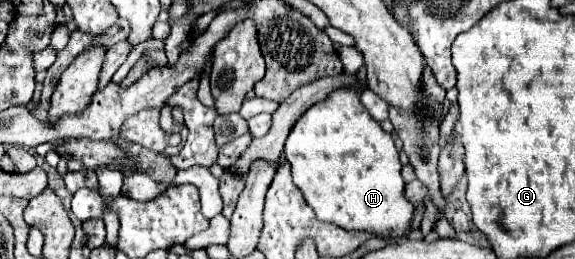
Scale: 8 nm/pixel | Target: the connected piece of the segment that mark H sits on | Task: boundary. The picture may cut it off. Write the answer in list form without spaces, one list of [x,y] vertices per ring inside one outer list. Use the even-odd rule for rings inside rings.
[[[353,84],[351,88],[337,88],[337,92],[331,92],[327,100],[311,106],[311,110],[293,124],[285,142],[285,156],[293,166],[293,184],[301,188],[307,204],[323,222],[337,224],[345,230],[367,230],[375,236],[405,236],[413,218],[413,206],[403,196],[405,182],[401,178],[399,152],[391,134],[371,118],[359,96],[357,86]]]

